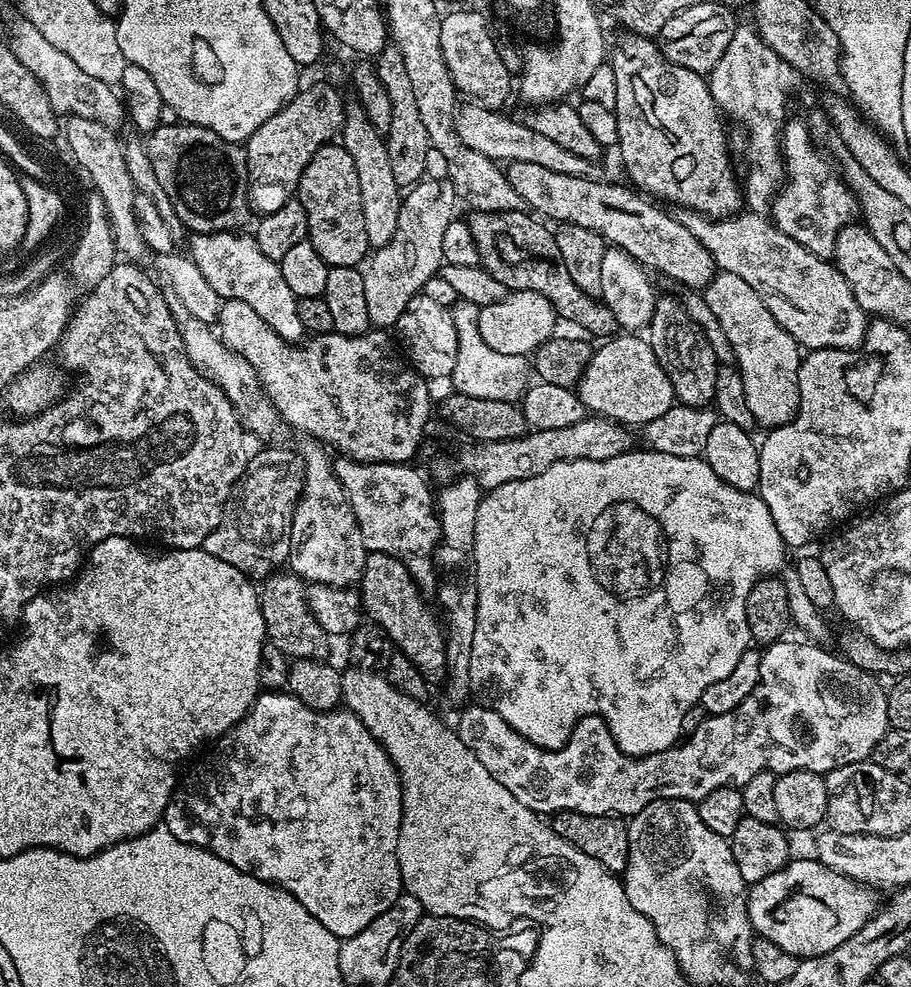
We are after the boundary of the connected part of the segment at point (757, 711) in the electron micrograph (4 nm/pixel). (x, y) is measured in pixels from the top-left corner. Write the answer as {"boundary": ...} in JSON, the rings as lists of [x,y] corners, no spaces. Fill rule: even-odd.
{"boundary":[[[785,638],[777,640],[774,644],[767,645],[760,657],[760,684],[754,686],[754,690],[750,690],[746,702],[742,702],[734,710],[730,710],[730,714],[708,716],[694,731],[687,733],[686,738],[681,739],[673,744],[672,747],[662,750],[658,754],[650,754],[649,756],[626,755],[614,742],[612,732],[608,729],[608,723],[601,716],[583,716],[576,723],[576,729],[570,734],[567,744],[563,744],[561,748],[539,748],[534,746],[534,742],[522,738],[522,734],[515,732],[497,712],[479,702],[469,703],[461,711],[465,712],[461,714],[460,721],[455,721],[454,727],[462,738],[462,742],[466,742],[466,746],[474,754],[474,758],[478,758],[478,762],[482,762],[482,766],[486,766],[486,770],[490,770],[490,774],[494,774],[494,778],[498,782],[502,782],[502,786],[506,786],[506,790],[510,790],[510,794],[514,794],[514,798],[518,798],[518,802],[522,802],[522,806],[526,806],[531,812],[537,814],[545,814],[544,812],[548,812],[547,814],[577,812],[578,814],[590,814],[591,816],[631,818],[638,815],[643,808],[650,806],[650,802],[655,800],[690,800],[698,802],[702,798],[706,798],[706,794],[710,794],[710,790],[718,790],[719,788],[727,788],[729,786],[742,786],[746,782],[750,782],[750,778],[754,778],[754,774],[759,772],[775,772],[779,774],[782,772],[793,772],[794,770],[810,770],[811,772],[827,774],[835,768],[841,768],[847,764],[857,764],[860,760],[869,759],[874,746],[878,746],[878,738],[882,738],[882,734],[886,734],[890,727],[887,716],[887,691],[884,688],[880,689],[879,682],[881,683],[881,681],[873,673],[864,672],[858,666],[854,666],[851,660],[844,659],[843,655],[837,654],[835,651],[833,651],[834,653],[827,652],[827,647],[821,646],[819,643],[803,643],[799,644],[796,640]]]}

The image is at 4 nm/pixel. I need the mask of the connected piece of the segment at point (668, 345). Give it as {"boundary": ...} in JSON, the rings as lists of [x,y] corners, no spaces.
{"boundary":[[[657,295],[654,314],[646,329],[648,335],[647,347],[657,360],[658,366],[670,380],[673,394],[679,403],[695,408],[707,408],[714,398],[714,378],[718,361],[710,342],[702,334],[702,330],[686,314],[682,302],[675,295]]]}

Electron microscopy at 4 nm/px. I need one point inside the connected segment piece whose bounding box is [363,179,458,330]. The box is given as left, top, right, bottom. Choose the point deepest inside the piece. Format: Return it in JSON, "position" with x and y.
{"position":[398,271]}

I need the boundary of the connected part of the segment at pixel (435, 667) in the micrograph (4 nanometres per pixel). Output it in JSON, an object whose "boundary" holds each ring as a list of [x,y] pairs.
{"boundary":[[[369,552],[358,591],[364,600],[367,619],[386,630],[399,655],[410,658],[410,662],[418,666],[422,678],[429,685],[439,685],[446,674],[446,636],[441,621],[439,624],[435,614],[428,609],[428,604],[424,601],[425,593],[410,570],[406,570],[406,566],[396,556]]]}

